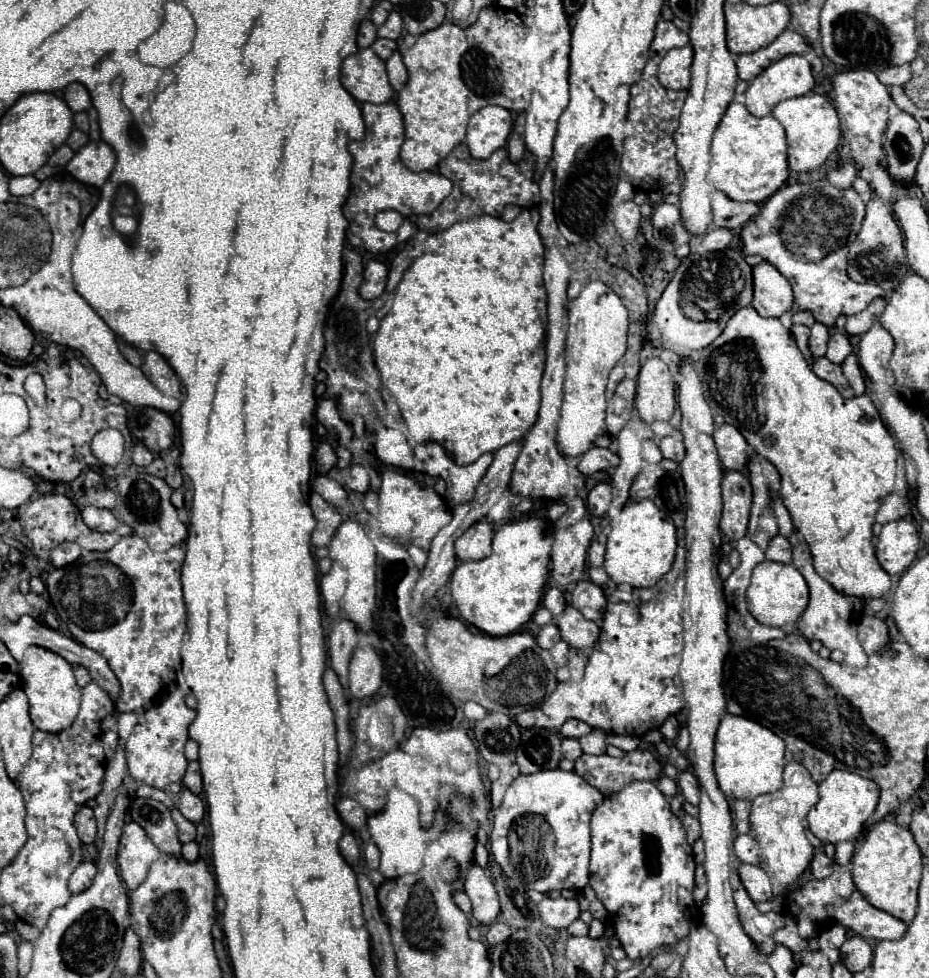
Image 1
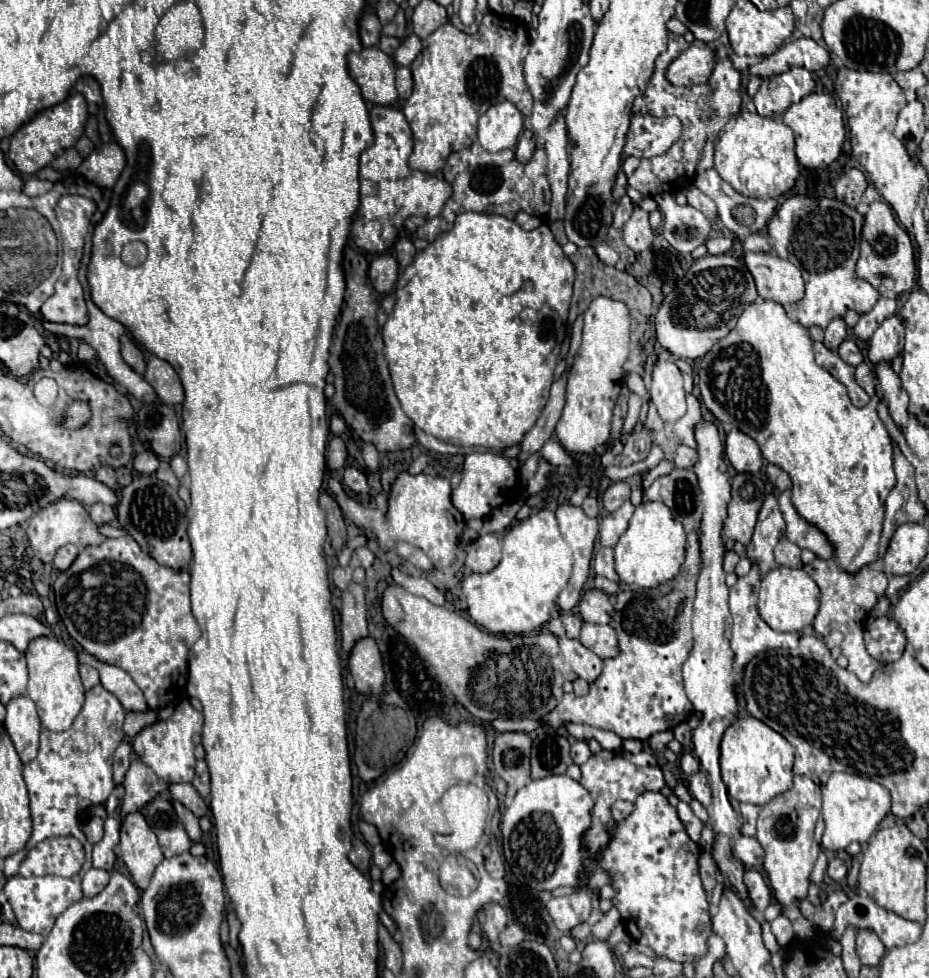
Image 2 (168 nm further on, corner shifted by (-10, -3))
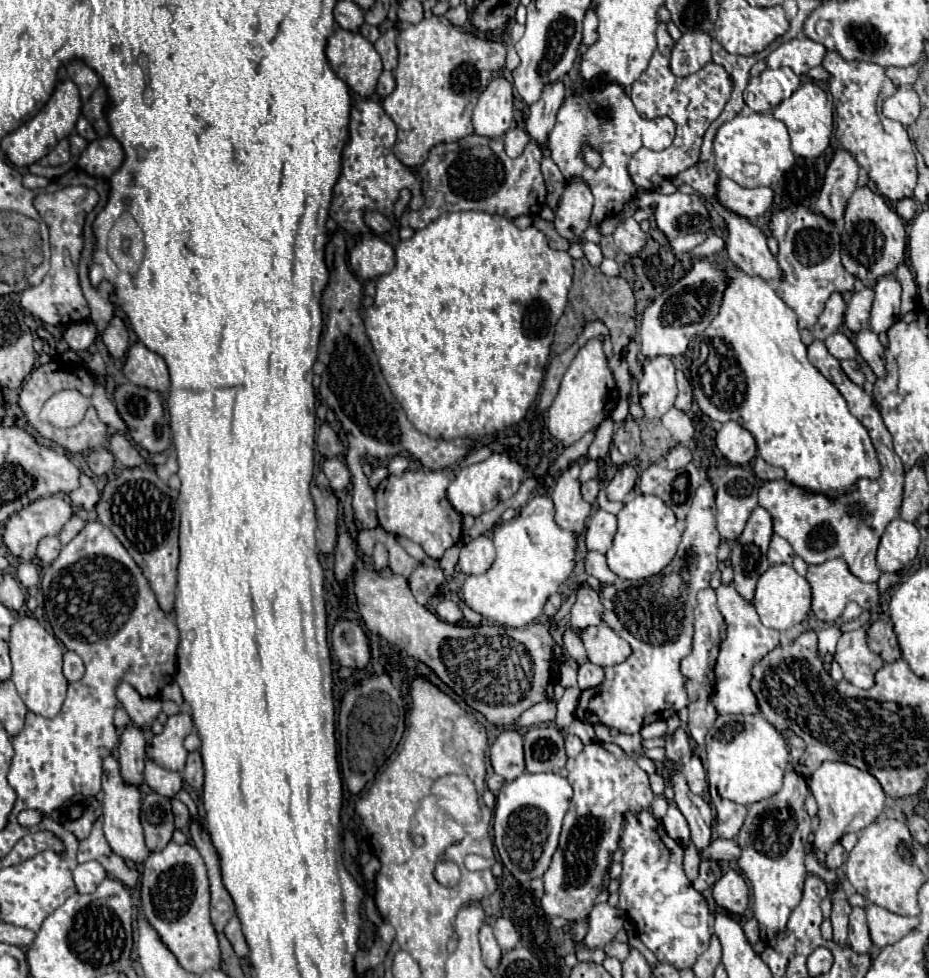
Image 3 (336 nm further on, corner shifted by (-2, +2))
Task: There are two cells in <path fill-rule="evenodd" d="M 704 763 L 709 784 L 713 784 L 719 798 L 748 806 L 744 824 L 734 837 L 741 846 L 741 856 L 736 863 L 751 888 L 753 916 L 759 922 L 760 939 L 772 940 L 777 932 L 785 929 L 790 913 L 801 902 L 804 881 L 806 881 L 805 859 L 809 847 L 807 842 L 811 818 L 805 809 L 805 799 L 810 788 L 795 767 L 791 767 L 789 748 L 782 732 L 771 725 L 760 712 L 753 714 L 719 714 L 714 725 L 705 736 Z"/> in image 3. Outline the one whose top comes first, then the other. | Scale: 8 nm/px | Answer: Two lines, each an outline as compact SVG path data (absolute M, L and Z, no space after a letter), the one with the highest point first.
M760 712L753 714L719 714L714 725L705 736L704 763L709 784L713 784L719 798L729 799L733 803L752 805L768 799L781 790L786 768L791 767L789 748L782 732L771 725Z
M788 767L780 791L768 799L752 803L744 824L734 837L741 846L741 856L736 863L751 888L753 916L759 922L760 939L772 940L777 932L785 929L790 913L801 902L804 881L806 881L805 859L809 847L807 842L811 818L805 809L805 799L810 788L795 767Z

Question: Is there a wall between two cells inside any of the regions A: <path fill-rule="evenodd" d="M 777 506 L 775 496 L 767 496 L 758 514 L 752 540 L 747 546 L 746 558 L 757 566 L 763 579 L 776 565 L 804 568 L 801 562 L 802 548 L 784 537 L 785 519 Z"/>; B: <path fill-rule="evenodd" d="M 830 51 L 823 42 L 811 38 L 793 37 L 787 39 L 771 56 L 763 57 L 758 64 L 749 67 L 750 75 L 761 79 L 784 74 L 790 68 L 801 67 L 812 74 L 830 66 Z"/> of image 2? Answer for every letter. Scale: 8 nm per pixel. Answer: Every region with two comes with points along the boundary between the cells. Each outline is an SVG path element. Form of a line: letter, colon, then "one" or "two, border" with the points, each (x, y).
A: two, border (783, 537), (773, 550), (773, 559), (776, 564)
B: one

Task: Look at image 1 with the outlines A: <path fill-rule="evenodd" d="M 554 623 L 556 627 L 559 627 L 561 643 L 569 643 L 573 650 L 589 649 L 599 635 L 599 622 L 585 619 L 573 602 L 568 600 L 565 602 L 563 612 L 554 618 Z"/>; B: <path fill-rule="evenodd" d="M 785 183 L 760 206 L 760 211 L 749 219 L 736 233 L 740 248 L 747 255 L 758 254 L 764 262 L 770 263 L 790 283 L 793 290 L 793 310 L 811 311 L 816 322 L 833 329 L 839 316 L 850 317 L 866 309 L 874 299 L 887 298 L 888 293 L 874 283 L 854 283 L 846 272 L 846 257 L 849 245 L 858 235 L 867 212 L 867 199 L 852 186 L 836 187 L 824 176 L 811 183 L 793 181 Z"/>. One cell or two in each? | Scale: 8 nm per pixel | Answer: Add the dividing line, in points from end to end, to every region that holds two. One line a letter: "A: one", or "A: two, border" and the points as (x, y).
A: one
B: one

